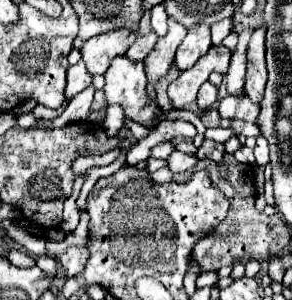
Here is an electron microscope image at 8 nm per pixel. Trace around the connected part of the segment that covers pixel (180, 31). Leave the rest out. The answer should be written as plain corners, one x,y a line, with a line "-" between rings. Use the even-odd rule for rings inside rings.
168,18
168,34
164,38
158,38
154,50
146,56
144,66
148,72
148,96
156,96
154,86
160,76
164,76
170,70
170,64
174,62
174,54
182,38
186,36
186,28
174,20

